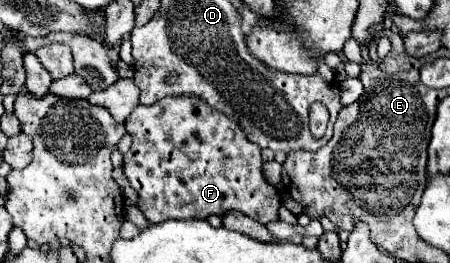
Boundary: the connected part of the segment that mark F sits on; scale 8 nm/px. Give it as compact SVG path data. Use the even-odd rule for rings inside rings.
M168 96L152 106L136 106L126 118L126 130L132 136L132 148L124 154L124 174L130 186L138 192L138 208L152 222L180 218L208 218L226 210L238 210L258 220L260 224L278 220L280 196L274 186L264 180L260 148L252 144L236 122L226 114L212 110L196 96Z

